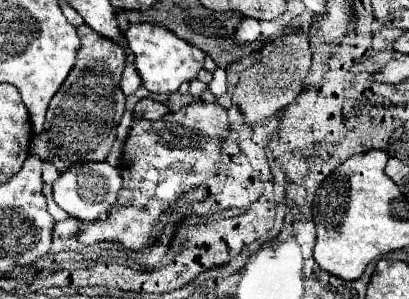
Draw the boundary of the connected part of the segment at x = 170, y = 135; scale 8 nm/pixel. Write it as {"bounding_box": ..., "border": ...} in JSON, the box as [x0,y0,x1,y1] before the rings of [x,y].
{"bounding_box":[77,100,229,250],"border":[[[195,100],[179,112],[167,114],[159,122],[133,120],[131,132],[123,146],[123,156],[119,160],[119,172],[123,186],[119,190],[119,200],[115,212],[107,218],[83,224],[77,232],[81,244],[97,244],[103,240],[121,242],[131,250],[141,250],[151,242],[151,230],[157,218],[173,204],[177,198],[211,180],[221,162],[221,138],[229,132],[227,110],[219,104]]]}

